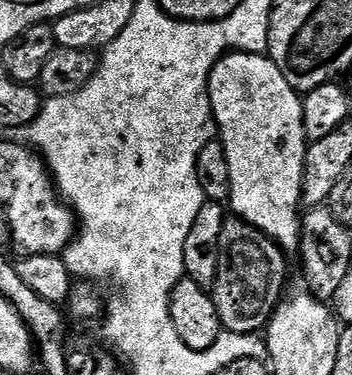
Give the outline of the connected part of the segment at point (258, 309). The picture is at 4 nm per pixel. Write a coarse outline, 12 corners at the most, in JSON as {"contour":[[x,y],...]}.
{"contour":[[224,220],[209,292],[228,334],[258,334],[285,297],[284,250]]}

